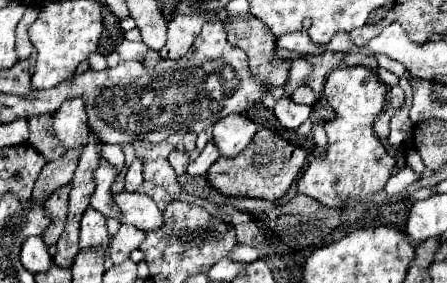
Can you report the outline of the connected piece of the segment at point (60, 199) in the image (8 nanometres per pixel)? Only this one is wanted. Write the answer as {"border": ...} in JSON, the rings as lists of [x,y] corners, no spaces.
{"border":[[[65,184],[65,186],[61,186],[59,190],[55,190],[55,192],[51,194],[51,198],[47,200],[45,210],[49,210],[49,216],[53,218],[49,230],[45,230],[45,234],[43,234],[43,240],[45,240],[47,246],[55,244],[55,242],[59,240],[63,228],[65,228],[65,220],[67,220],[67,212],[69,212],[69,210],[67,210],[69,192],[71,192],[71,184]]]}

